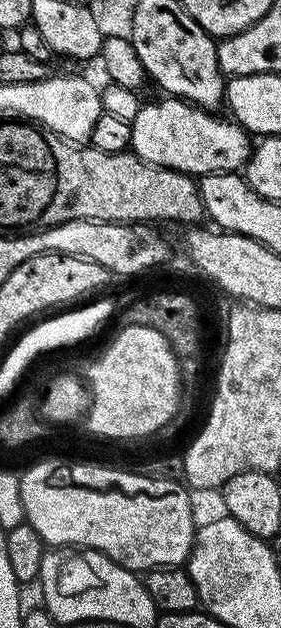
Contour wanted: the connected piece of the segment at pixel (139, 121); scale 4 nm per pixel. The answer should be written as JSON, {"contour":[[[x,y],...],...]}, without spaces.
{"contour":[[[162,98],[152,104],[144,103],[137,118],[131,121],[130,151],[140,156],[146,164],[156,164],[159,168],[171,168],[175,172],[186,172],[189,176],[202,178],[211,172],[233,172],[242,169],[251,155],[253,140],[234,120],[215,116],[214,111],[196,108],[186,100]]]}

